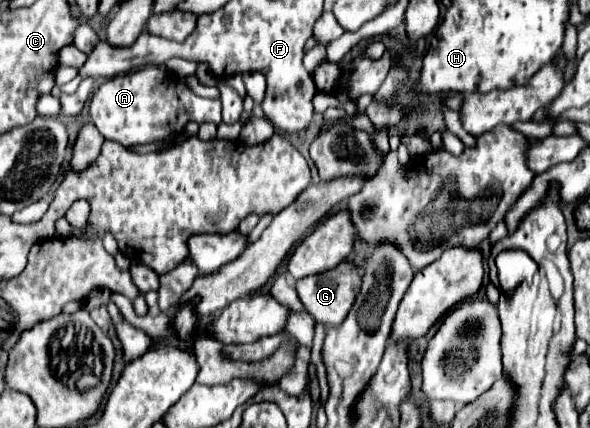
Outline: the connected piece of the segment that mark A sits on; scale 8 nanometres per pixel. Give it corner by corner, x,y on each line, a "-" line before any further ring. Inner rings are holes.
145,67
103,81
91,97
89,117
105,139
129,147
129,145
145,145
163,139
167,135
181,133
185,123
191,119
197,123
213,121
215,125
219,125
221,103
219,99
203,99
193,95
183,87
183,83
171,79
169,73
163,71
161,67

